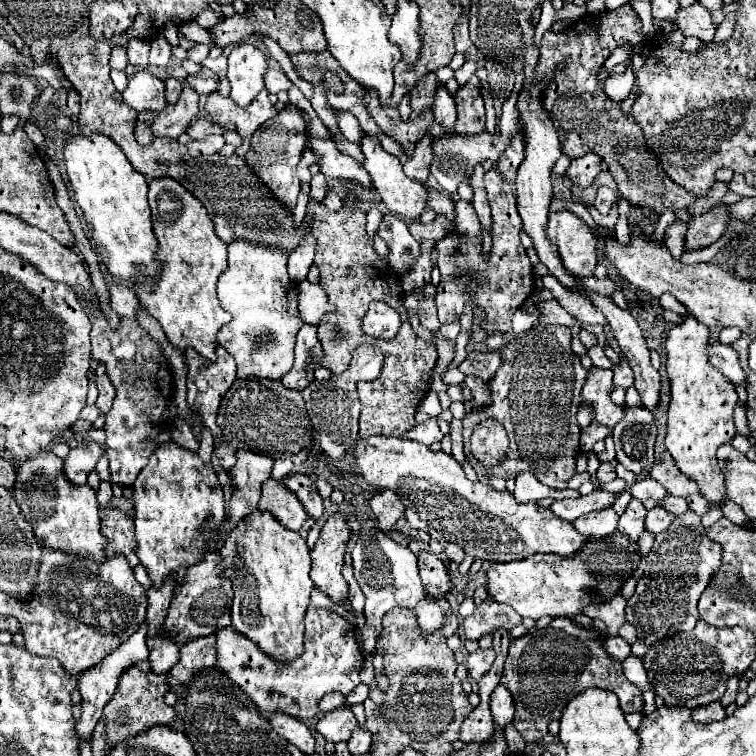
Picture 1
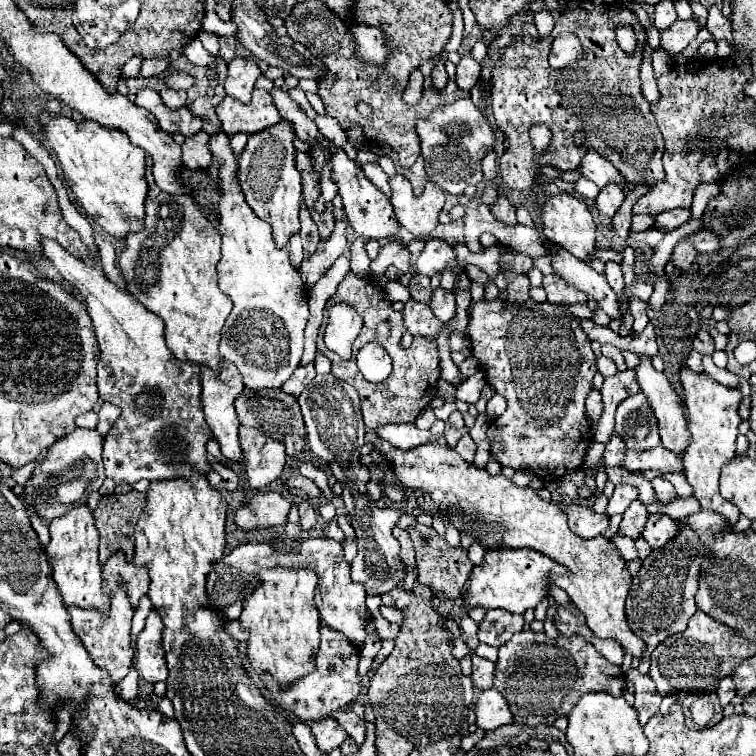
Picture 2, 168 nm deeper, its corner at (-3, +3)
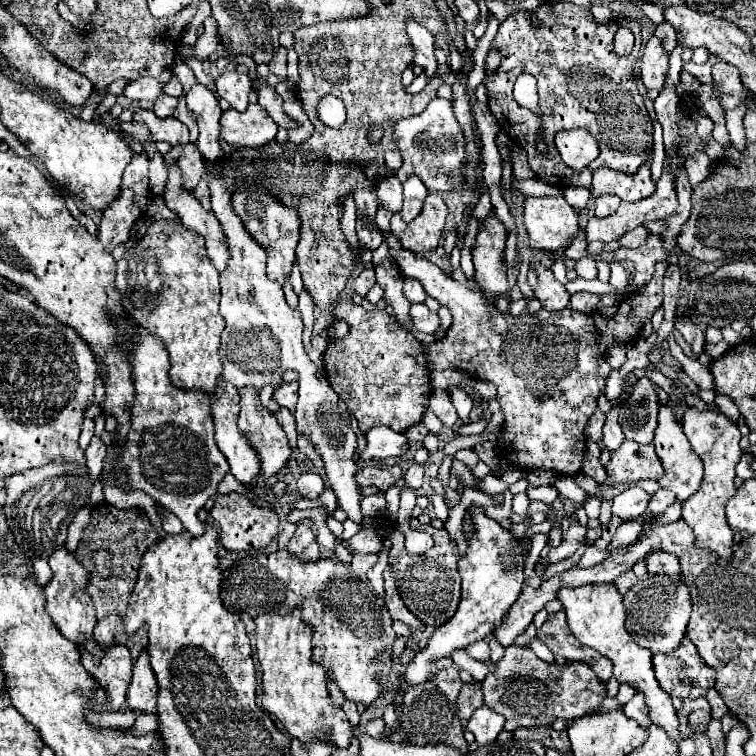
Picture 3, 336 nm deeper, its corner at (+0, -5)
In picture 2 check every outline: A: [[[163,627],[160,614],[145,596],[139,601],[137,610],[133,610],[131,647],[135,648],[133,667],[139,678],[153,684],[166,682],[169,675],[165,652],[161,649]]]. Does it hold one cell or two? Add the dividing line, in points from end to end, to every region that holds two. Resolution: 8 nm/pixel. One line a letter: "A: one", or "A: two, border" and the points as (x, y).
A: two, border (153, 608), (145, 617), (143, 629), (134, 640), (135, 647)

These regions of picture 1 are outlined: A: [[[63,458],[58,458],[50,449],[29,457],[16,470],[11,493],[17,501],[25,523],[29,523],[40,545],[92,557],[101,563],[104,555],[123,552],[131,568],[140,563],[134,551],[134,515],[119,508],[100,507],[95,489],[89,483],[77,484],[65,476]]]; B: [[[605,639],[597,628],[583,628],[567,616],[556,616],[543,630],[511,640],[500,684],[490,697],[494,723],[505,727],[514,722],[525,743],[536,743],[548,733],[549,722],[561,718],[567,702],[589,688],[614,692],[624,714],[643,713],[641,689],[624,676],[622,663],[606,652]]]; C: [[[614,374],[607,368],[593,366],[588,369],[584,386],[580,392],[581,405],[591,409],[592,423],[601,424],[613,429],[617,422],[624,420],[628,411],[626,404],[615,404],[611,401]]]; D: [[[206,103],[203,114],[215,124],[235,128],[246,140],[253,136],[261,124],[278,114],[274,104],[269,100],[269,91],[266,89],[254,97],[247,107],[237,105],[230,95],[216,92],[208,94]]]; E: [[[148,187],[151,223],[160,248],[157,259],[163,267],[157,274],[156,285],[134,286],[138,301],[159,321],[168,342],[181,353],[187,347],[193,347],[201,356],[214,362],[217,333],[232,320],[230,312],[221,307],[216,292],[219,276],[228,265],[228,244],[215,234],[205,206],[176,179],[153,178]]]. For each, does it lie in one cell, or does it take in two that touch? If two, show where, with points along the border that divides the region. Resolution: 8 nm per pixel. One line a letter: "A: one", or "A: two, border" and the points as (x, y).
A: two, border (100, 507), (101, 531), (106, 539), (103, 551), (106, 554)
B: two, border (500, 683), (505, 686), (512, 696), (514, 704), (512, 721)
C: one
D: one
E: one

